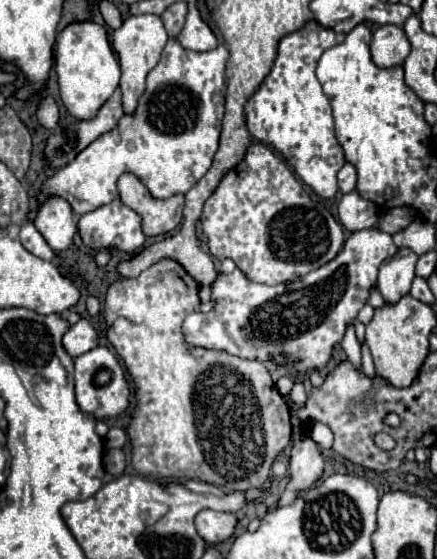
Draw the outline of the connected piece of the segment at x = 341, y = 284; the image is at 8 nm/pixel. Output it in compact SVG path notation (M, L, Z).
M370 227L350 233L332 261L290 283L274 287L260 285L246 279L238 269L230 275L218 275L212 285L212 301L216 301L216 307L208 313L198 311L188 315L182 333L190 345L224 349L246 359L270 361L274 353L288 353L294 371L300 375L322 369L330 361L334 347L340 345L346 325L352 323L364 307L370 287L376 283L380 263L394 253L392 237Z

